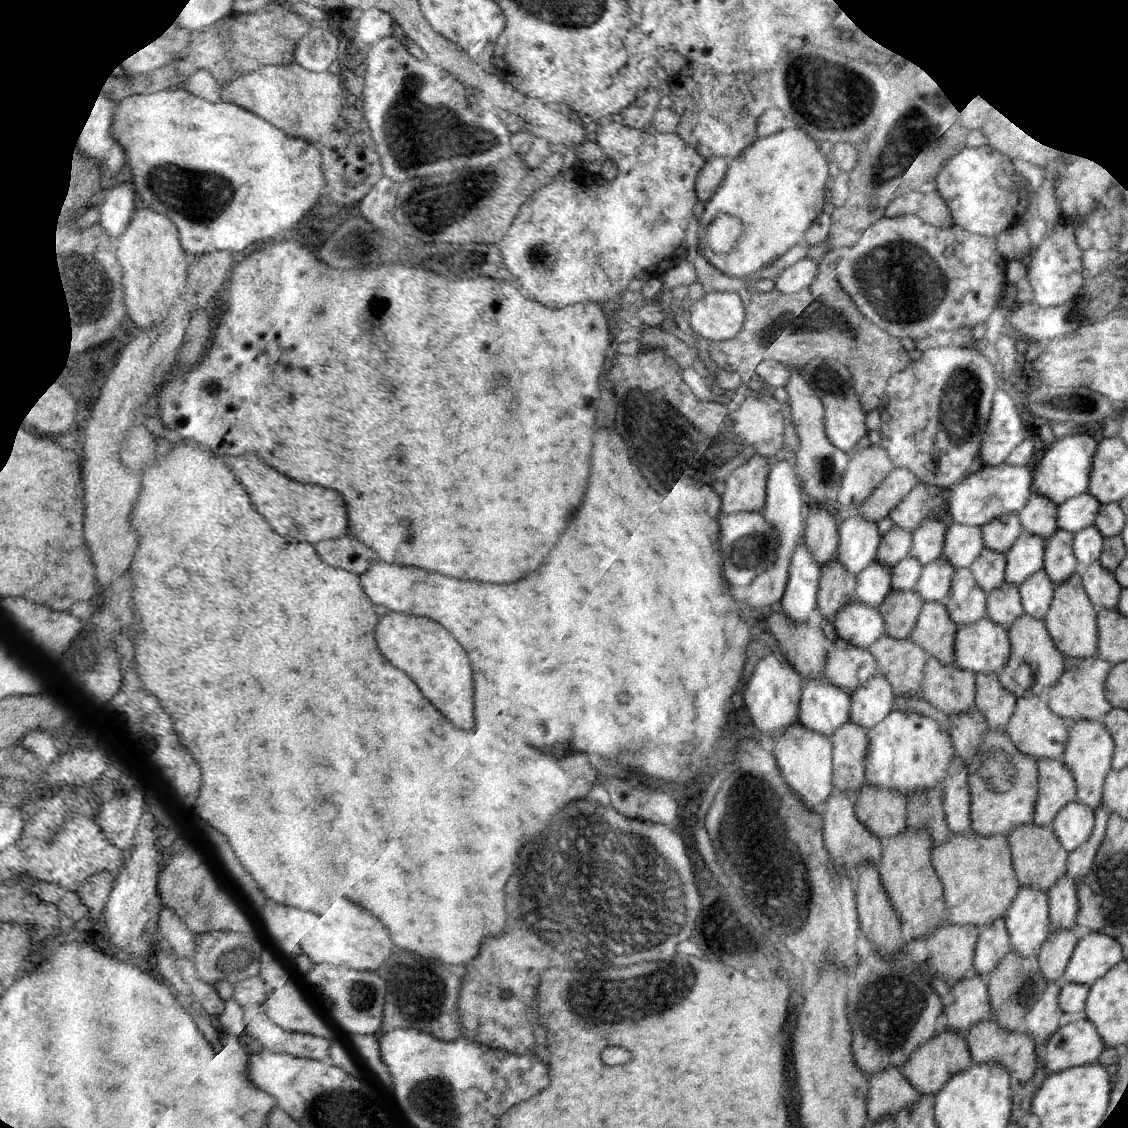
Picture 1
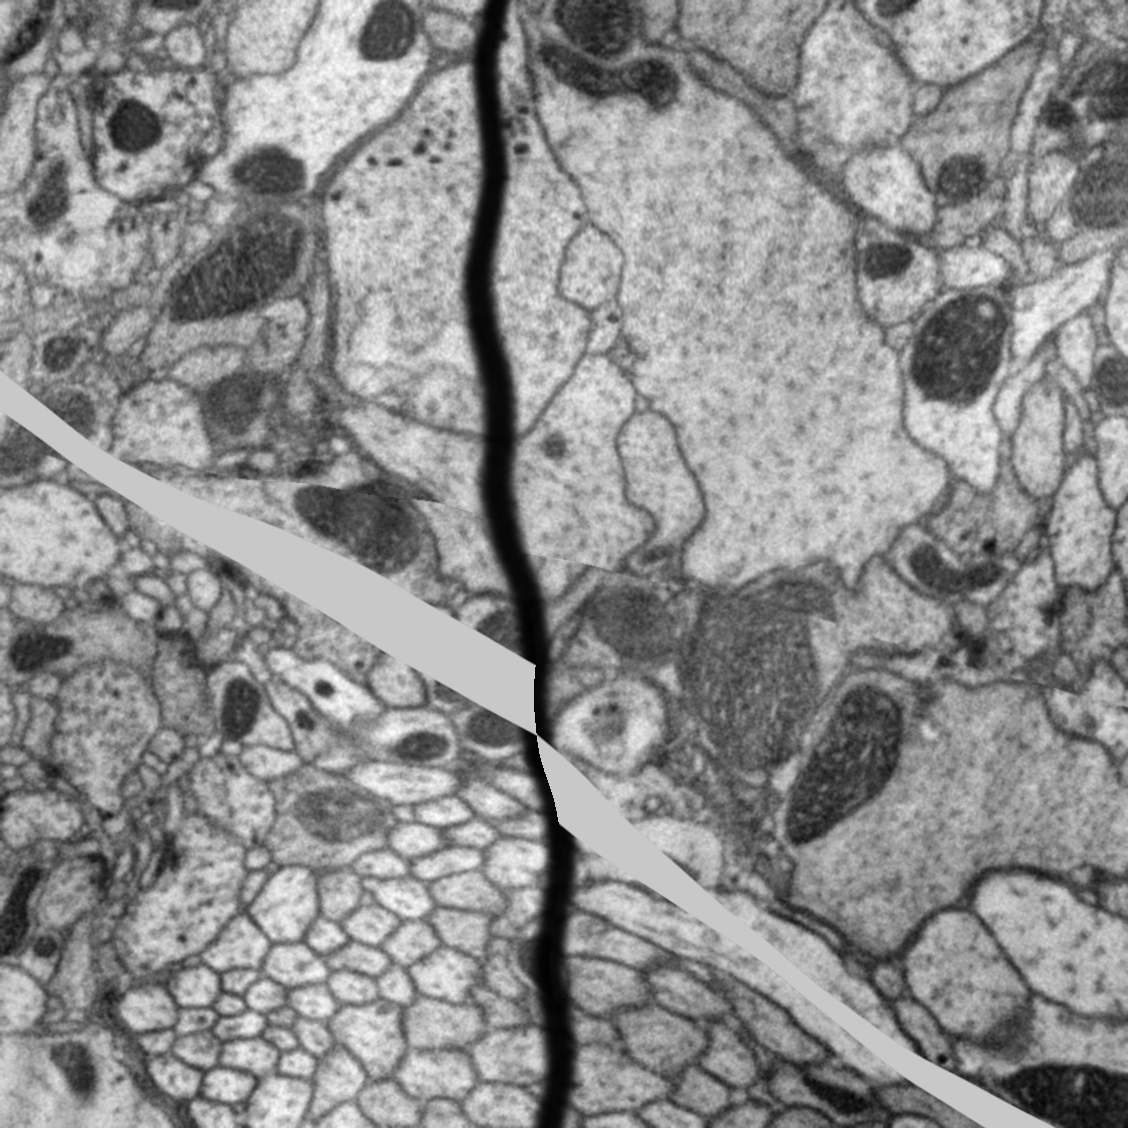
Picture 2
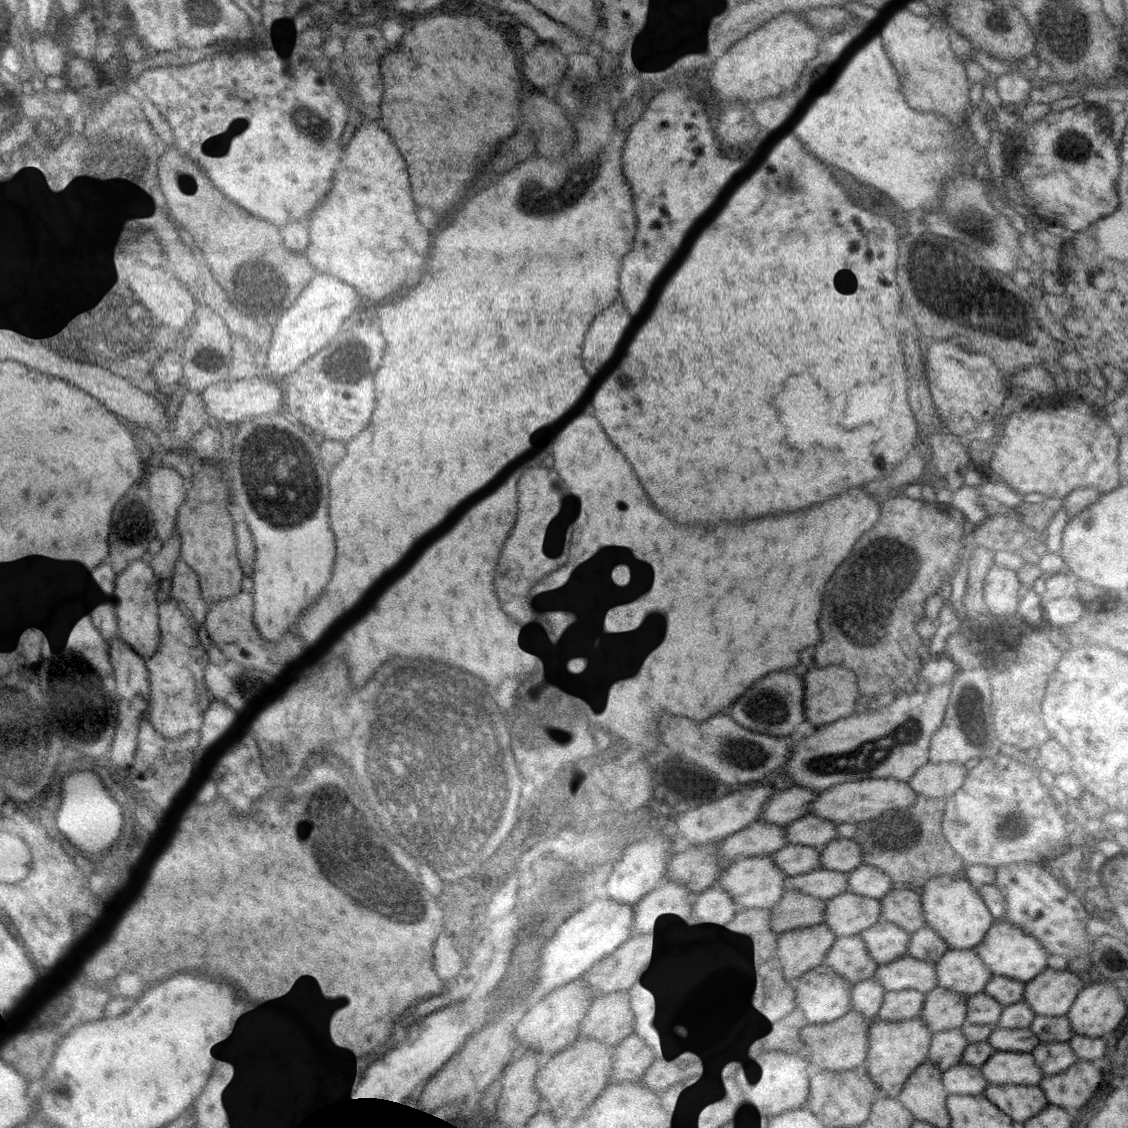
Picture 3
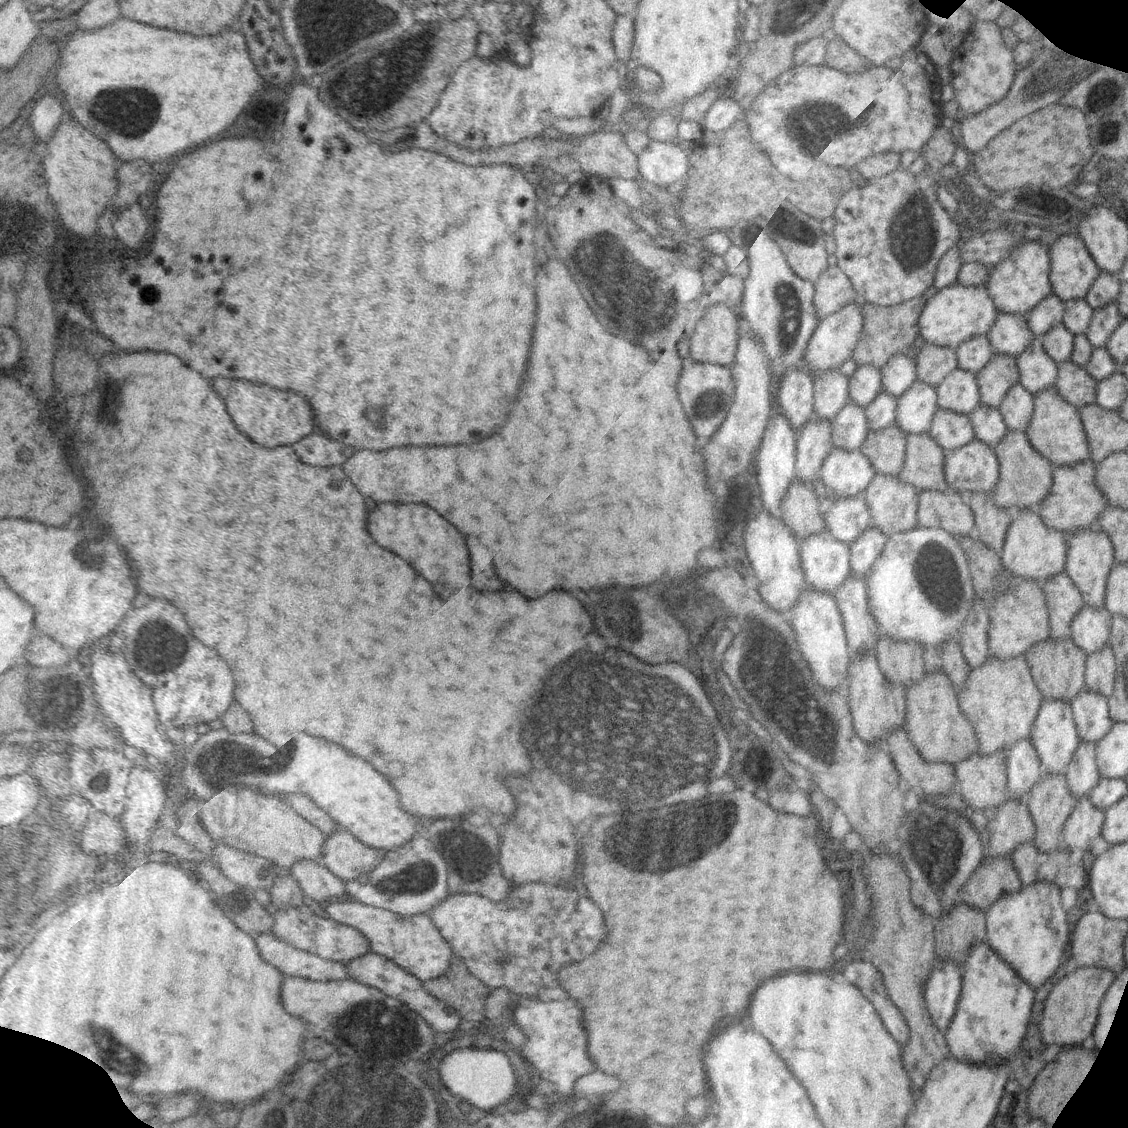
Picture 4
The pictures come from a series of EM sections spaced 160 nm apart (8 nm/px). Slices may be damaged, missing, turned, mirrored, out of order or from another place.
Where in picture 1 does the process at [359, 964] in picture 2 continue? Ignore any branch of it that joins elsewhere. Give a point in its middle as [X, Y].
[1024, 558]

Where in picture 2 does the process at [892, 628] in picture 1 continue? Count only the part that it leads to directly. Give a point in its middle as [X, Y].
[468, 892]

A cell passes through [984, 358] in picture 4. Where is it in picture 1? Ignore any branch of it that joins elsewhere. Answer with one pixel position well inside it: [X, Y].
[1000, 534]

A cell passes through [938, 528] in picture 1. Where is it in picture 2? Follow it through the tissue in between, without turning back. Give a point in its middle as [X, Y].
[383, 864]

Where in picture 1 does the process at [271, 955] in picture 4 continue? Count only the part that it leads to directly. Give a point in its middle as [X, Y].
[259, 1025]

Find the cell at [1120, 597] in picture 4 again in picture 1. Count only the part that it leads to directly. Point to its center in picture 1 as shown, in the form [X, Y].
[1126, 791]

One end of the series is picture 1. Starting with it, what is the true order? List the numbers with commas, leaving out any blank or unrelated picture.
1, 4, 3, 2

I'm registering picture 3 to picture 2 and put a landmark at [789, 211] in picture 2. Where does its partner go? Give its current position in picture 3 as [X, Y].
[424, 309]

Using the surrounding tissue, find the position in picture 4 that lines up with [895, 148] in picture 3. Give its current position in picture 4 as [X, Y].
[243, 58]

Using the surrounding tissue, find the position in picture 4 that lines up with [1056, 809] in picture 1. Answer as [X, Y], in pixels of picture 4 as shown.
[1066, 603]

